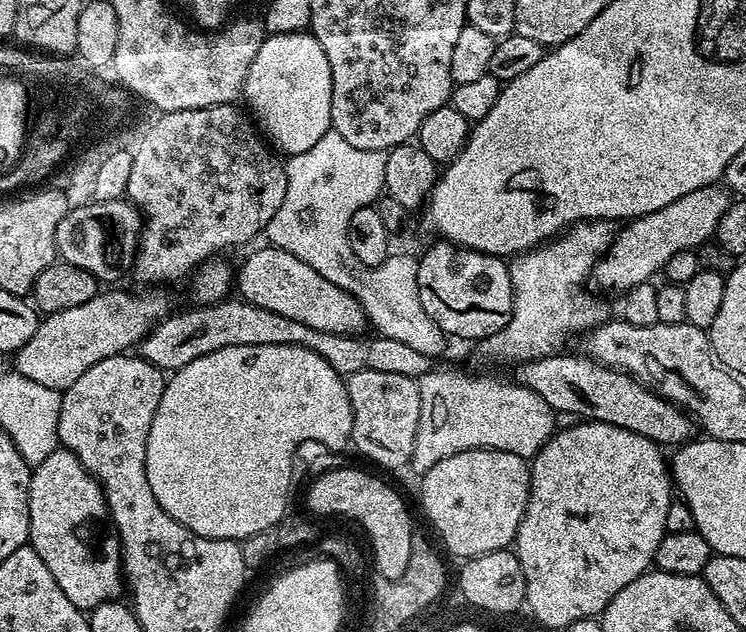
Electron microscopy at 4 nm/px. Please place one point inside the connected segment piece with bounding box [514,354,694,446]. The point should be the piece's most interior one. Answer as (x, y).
(581, 387)

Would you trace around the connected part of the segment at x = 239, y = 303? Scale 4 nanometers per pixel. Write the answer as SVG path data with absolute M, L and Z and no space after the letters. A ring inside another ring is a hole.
M239 298L191 307L185 312L173 311L163 320L156 321L138 345L139 355L158 369L175 370L194 362L194 358L202 358L202 354L214 354L214 350L226 346L306 346L314 350L314 354L322 354L336 373L345 378L358 370L386 370L386 374L419 378L434 368L432 358L418 354L393 338L379 334L347 336L319 332L314 326L306 326L306 322L294 322L294 318L274 314L274 310L262 310L262 306L254 306Z

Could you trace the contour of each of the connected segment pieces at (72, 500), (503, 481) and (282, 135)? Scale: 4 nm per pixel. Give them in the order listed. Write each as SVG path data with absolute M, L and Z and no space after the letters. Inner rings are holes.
M58 450L32 468L28 505L30 546L38 558L46 562L46 570L50 570L50 574L54 574L54 582L62 586L62 594L66 594L66 598L70 598L70 602L74 602L74 606L81 610L91 610L108 600L117 599L121 595L120 587L126 584L120 563L120 541L110 534L106 523L108 505L104 503L104 491L100 483L84 469L74 453Z
M475 448L442 458L419 477L420 504L440 540L459 558L505 551L515 541L530 494L530 464L506 450Z
M309 31L267 35L250 64L250 73L246 74L242 96L251 110L249 113L257 129L265 136L269 145L283 155L310 150L323 134L331 131L330 102L333 96L333 78L330 76L330 62L327 61L318 40Z

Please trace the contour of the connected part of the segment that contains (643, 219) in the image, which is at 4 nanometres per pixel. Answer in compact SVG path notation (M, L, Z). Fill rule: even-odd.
M708 184L702 190L694 190L691 194L686 194L686 198L678 198L674 202L670 202L670 206L662 206L662 210L654 210L645 216L638 216L634 220L629 220L623 225L624 228L615 233L612 237L612 244L607 252L600 257L600 261L592 270L591 279L596 280L596 284L601 288L599 291L616 292L615 294L623 294L631 290L639 284L647 284L653 279L652 275L659 273L666 266L666 262L670 262L670 258L679 252L690 252L699 249L699 244L704 244L713 239L716 235L716 227L722 218L722 214L726 214L730 203L730 196L723 187L716 184Z

